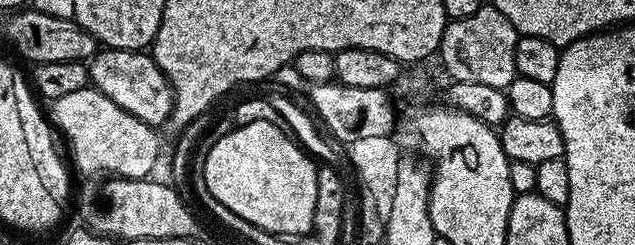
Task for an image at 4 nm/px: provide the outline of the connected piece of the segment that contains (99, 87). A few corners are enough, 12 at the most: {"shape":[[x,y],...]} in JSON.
{"shape":[[100,50],[89,83],[159,129],[175,91],[150,54]]}

